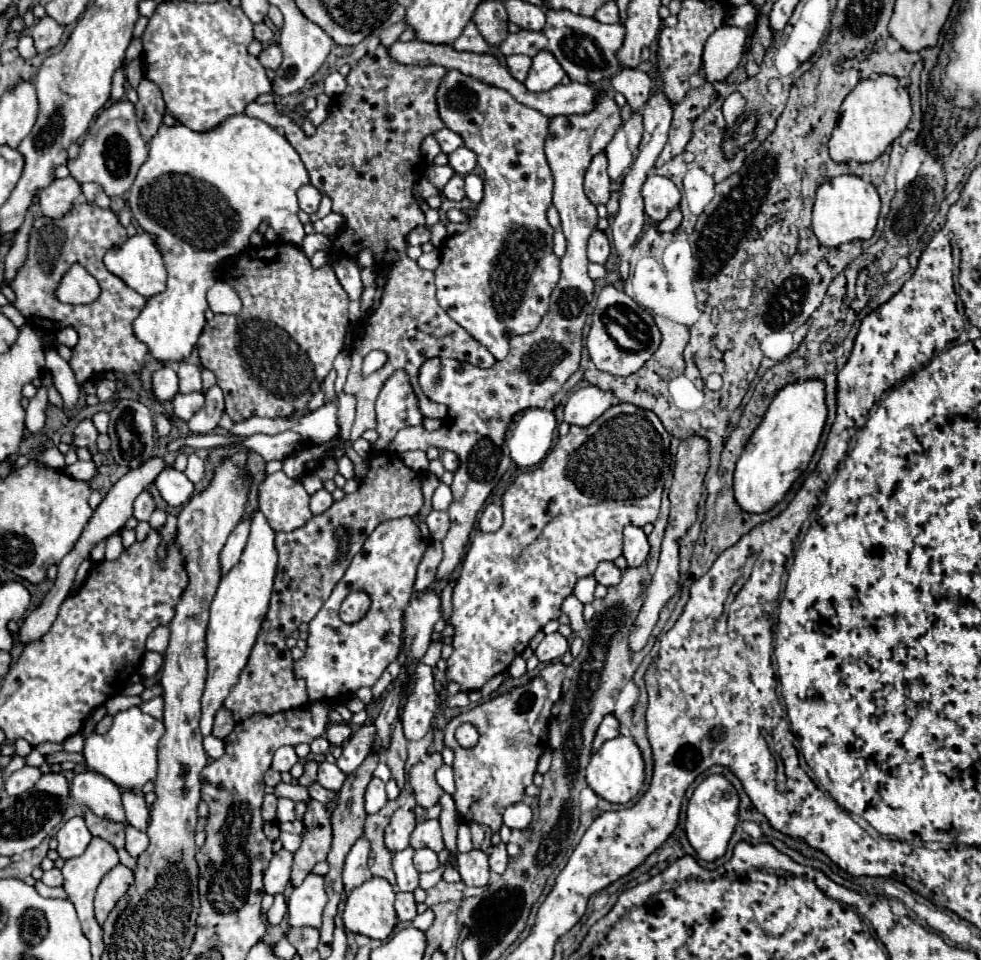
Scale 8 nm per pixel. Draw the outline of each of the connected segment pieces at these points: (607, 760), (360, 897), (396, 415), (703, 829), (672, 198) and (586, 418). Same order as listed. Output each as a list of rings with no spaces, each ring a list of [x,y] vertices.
[[[619,735],[615,739],[609,739],[603,743],[599,751],[591,755],[591,761],[587,765],[587,783],[589,787],[609,803],[627,803],[631,801],[643,787],[645,779],[645,763],[641,757],[639,747],[629,735]]]
[[[373,877],[365,881],[347,895],[343,927],[351,933],[385,941],[397,923],[393,901],[395,891],[387,879]]]
[[[395,371],[383,385],[377,403],[377,451],[385,451],[395,437],[395,433],[409,425],[421,425],[423,415],[415,403],[415,393],[411,391],[405,371]]]
[[[709,775],[695,787],[693,797],[689,799],[689,805],[687,805],[685,831],[691,847],[697,851],[697,855],[703,861],[715,861],[725,855],[727,843],[739,821],[737,807],[739,807],[739,795],[723,775]]]
[[[651,173],[641,187],[641,197],[645,203],[645,213],[659,223],[669,215],[669,211],[679,207],[681,193],[671,179]]]
[[[581,387],[579,391],[571,393],[571,397],[565,403],[565,421],[569,425],[587,427],[597,417],[601,417],[613,401],[617,403],[615,395],[611,391],[599,391],[597,387]]]

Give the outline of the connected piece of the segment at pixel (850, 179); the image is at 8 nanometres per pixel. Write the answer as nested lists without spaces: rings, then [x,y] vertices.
[[[839,175],[819,185],[813,205],[813,233],[825,247],[839,247],[855,239],[871,239],[879,217],[879,195],[873,183],[857,175]]]

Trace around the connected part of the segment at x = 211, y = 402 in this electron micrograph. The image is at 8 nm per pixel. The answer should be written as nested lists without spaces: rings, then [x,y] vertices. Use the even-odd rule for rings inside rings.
[[[215,385],[215,387],[211,387],[211,391],[207,391],[203,409],[187,423],[191,433],[211,433],[219,425],[223,411],[225,411],[223,391]]]

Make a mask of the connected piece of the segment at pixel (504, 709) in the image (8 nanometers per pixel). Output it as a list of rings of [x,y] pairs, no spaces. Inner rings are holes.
[[[561,661],[545,665],[545,669],[539,671],[539,675],[525,685],[527,691],[535,695],[535,707],[531,707],[527,715],[519,715],[519,711],[515,711],[515,703],[519,703],[519,695],[523,695],[523,687],[519,687],[519,691],[513,691],[511,695],[503,693],[469,711],[463,711],[447,723],[443,741],[445,741],[445,747],[449,747],[455,753],[455,759],[451,765],[455,773],[453,801],[461,823],[471,823],[471,821],[483,823],[491,827],[491,831],[499,833],[503,825],[503,811],[509,805],[521,803],[527,799],[525,787],[533,783],[537,761],[541,753],[547,749],[547,729],[549,729],[551,707],[561,695],[563,679],[565,679],[565,665]],[[461,723],[475,725],[481,735],[479,743],[471,749],[463,749],[455,741],[455,729]]]

